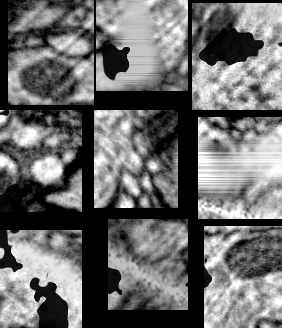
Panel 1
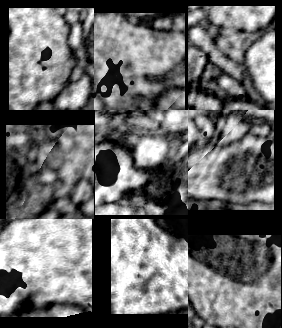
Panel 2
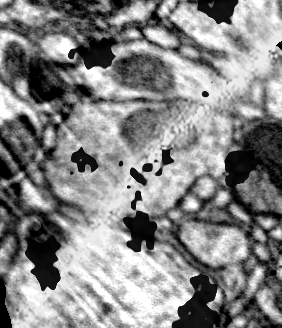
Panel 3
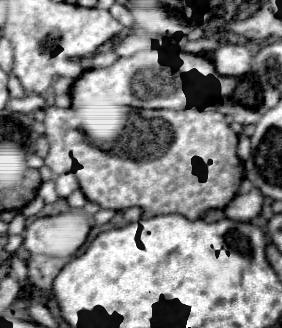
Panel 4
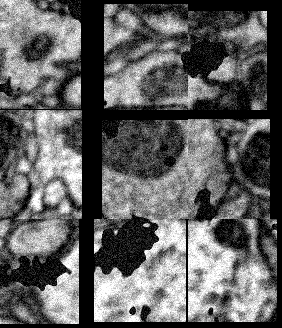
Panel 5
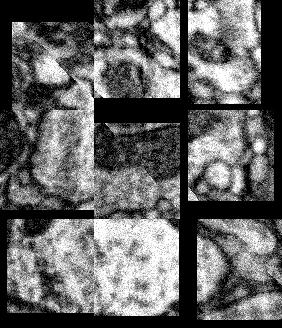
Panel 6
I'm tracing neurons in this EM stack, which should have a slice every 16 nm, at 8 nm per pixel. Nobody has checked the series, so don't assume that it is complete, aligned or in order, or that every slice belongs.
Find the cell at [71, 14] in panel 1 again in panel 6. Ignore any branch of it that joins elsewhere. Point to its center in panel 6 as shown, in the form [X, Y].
[157, 9]

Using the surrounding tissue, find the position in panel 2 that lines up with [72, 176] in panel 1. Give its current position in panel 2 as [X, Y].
[128, 156]

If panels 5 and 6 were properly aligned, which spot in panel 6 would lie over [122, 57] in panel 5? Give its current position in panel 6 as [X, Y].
[160, 50]

